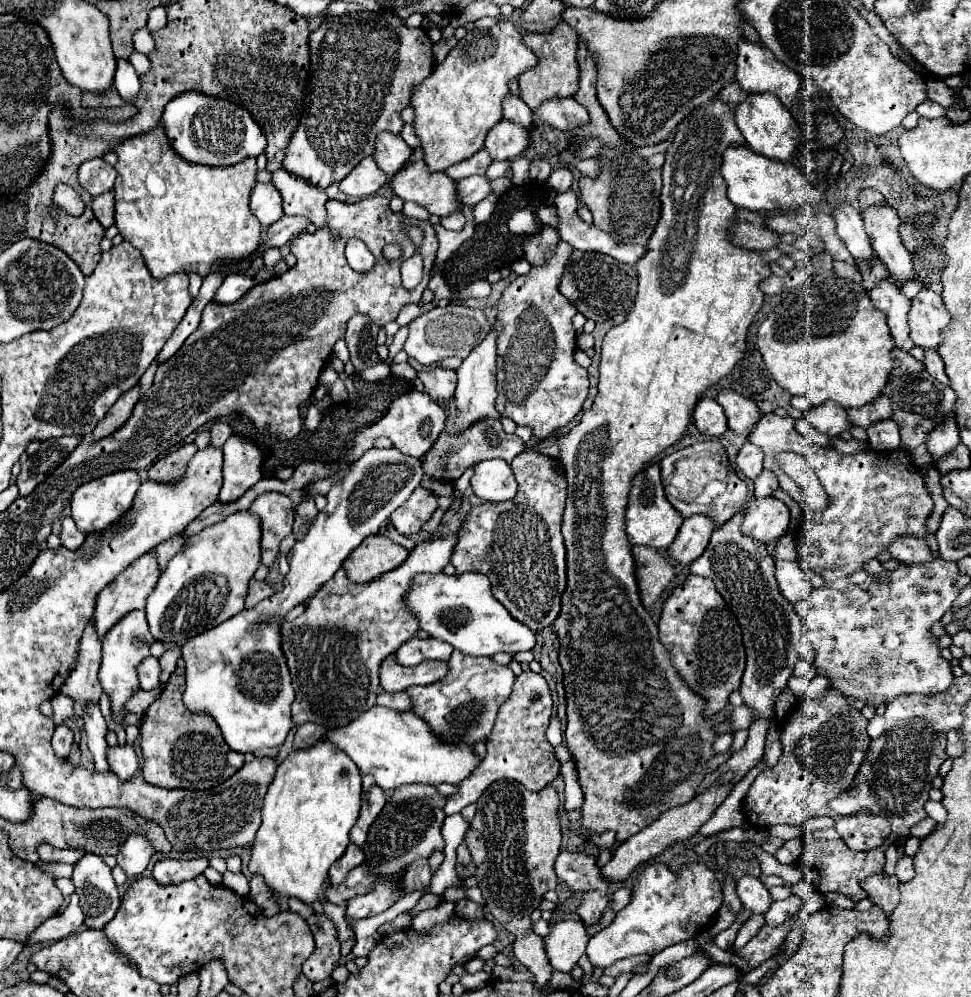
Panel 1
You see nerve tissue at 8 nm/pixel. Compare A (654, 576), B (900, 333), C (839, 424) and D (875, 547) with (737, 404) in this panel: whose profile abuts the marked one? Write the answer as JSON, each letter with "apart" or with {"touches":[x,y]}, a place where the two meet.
{"A":"apart","B":"apart","C":"apart","D":{"touches":[754,425]}}

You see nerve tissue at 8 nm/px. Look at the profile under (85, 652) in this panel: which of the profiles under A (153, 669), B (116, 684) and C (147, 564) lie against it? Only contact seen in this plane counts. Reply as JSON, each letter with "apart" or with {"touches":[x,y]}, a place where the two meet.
{"A":"apart","B":{"touches":[99,667]},"C":{"touches":[95,630]}}

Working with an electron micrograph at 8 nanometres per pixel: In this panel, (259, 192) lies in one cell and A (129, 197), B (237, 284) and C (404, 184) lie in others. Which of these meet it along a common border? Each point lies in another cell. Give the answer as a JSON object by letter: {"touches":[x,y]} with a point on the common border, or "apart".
{"A":{"touches":[250,207]},"B":"apart","C":"apart"}

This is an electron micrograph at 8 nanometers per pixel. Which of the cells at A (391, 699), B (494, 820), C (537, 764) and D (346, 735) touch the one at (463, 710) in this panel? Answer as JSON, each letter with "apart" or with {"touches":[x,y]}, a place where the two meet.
{"A":{"touches":[411,699]},"B":"apart","C":{"touches":[501,707]},"D":{"touches":[435,734]}}

